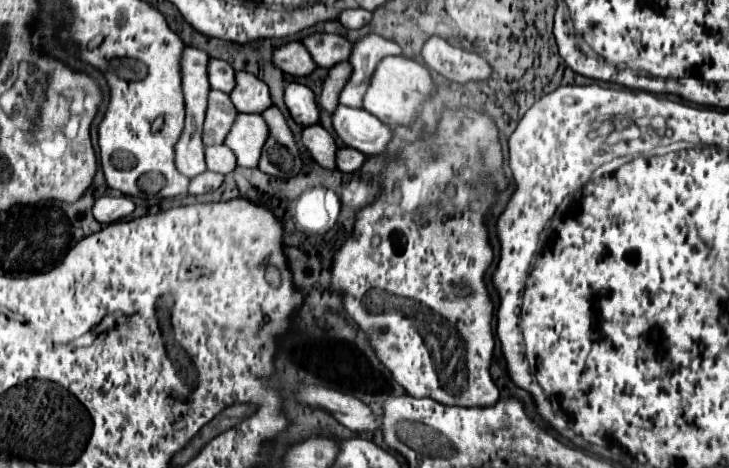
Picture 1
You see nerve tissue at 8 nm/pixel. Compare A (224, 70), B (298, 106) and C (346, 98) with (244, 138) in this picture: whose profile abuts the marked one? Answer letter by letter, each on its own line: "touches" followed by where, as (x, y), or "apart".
A: apart
B: apart
C: apart

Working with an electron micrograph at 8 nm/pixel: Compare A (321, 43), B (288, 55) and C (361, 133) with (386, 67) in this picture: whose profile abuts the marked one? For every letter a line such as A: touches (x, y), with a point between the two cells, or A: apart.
A: apart
B: apart
C: touches (377, 117)

